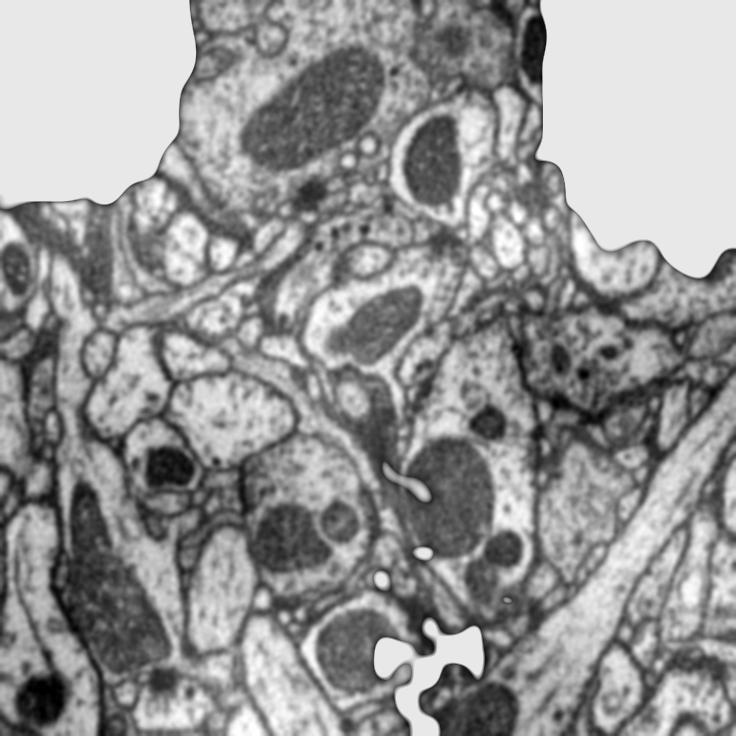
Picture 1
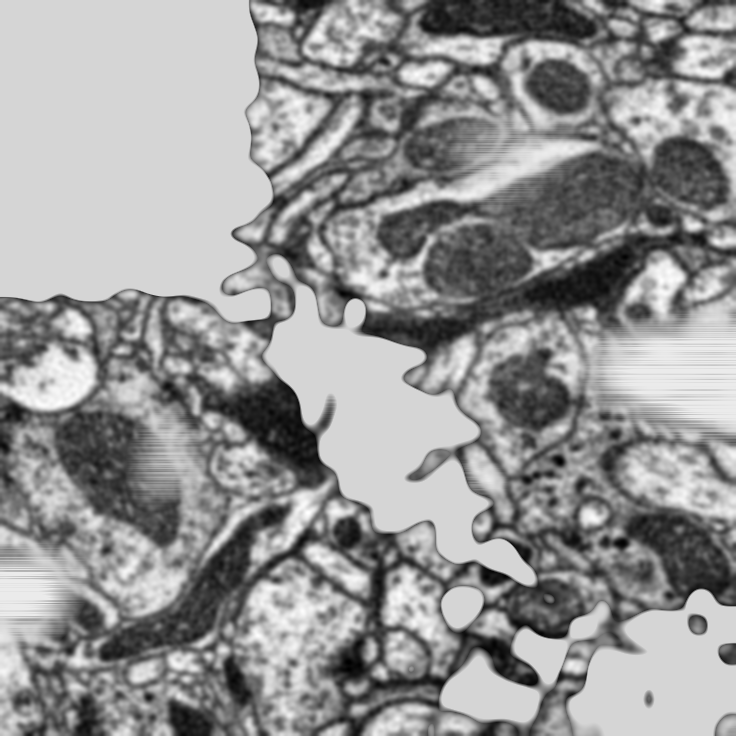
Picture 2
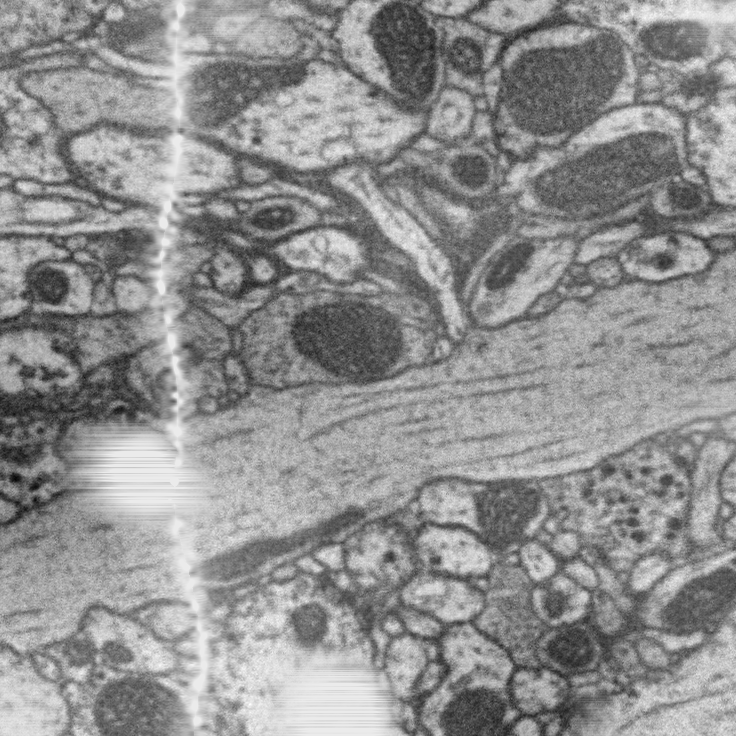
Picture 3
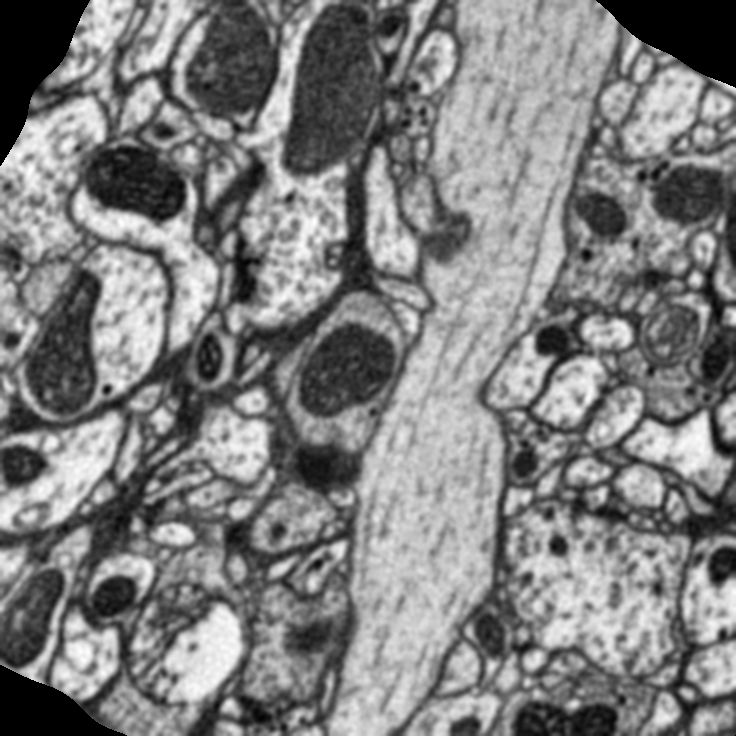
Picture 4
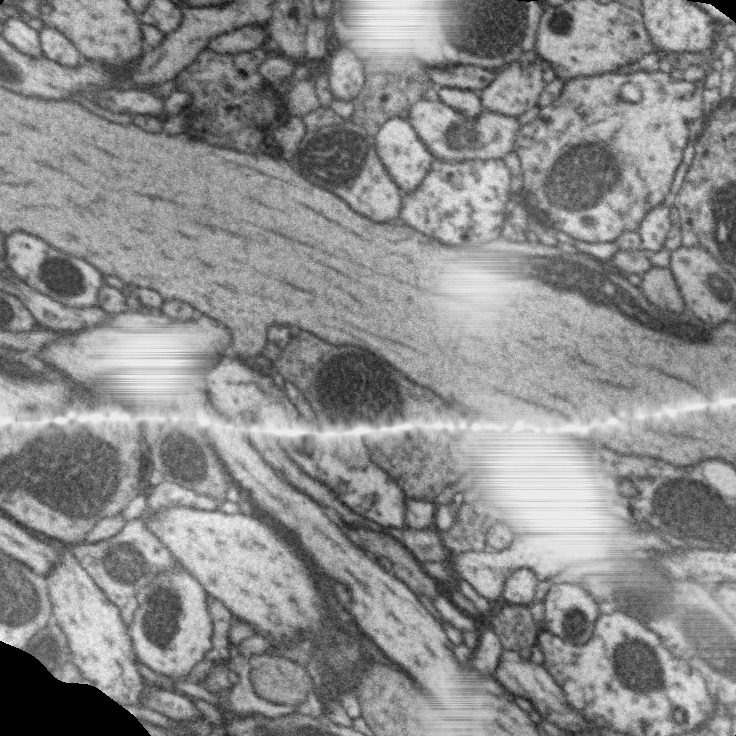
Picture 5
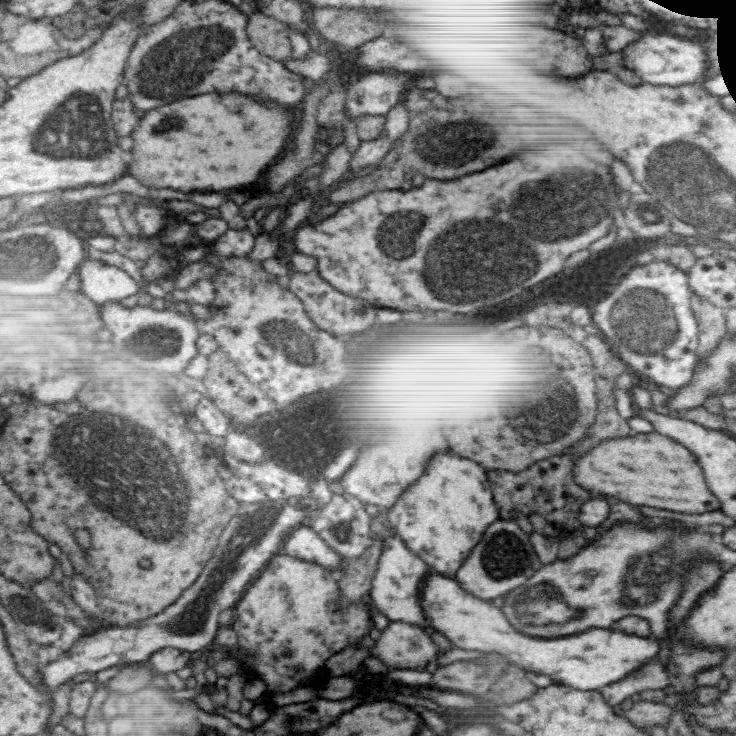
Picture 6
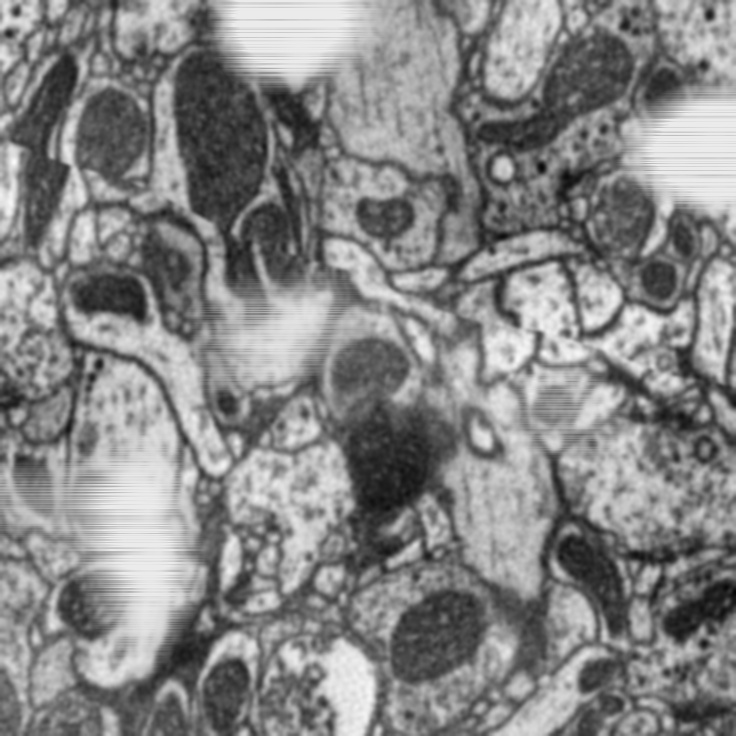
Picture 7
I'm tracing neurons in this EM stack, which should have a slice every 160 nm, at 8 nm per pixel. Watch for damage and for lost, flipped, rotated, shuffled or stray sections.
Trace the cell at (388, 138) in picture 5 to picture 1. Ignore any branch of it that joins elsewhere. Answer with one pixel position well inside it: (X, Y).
(225, 420)

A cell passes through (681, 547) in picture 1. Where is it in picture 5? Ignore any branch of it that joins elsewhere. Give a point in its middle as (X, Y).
(58, 474)

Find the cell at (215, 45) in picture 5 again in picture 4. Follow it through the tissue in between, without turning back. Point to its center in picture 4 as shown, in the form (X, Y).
(704, 245)

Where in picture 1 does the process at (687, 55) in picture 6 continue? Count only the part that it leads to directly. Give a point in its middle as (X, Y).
(620, 691)

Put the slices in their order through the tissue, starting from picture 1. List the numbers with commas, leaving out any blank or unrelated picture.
1, 6, 2, 7, 4, 3, 5

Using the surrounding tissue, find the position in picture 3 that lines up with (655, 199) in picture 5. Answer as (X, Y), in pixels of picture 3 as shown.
(226, 671)

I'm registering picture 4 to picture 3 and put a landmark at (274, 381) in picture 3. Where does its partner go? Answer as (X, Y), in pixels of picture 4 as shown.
(340, 460)

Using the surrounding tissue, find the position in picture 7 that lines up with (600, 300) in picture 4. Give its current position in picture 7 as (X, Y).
(544, 212)

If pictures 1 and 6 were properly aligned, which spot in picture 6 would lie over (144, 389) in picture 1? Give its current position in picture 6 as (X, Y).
(432, 584)

